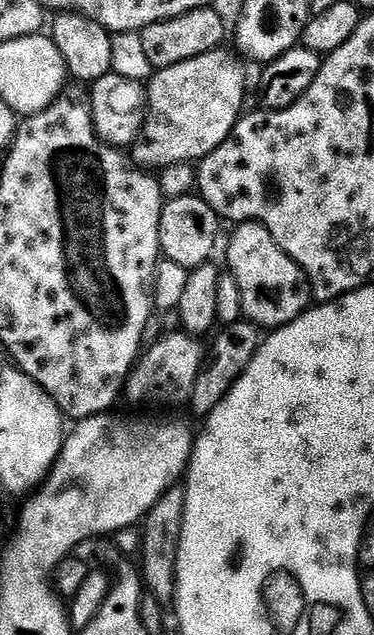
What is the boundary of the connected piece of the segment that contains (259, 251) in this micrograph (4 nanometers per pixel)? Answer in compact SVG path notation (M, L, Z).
M244 221L230 237L225 268L240 287L242 316L266 331L292 323L312 305L310 282L302 268L278 246L261 221Z

